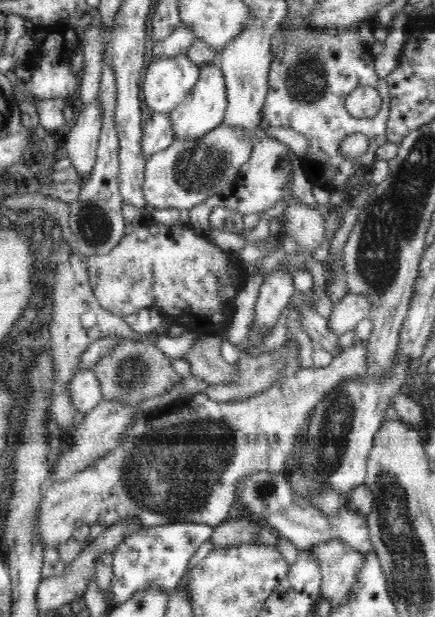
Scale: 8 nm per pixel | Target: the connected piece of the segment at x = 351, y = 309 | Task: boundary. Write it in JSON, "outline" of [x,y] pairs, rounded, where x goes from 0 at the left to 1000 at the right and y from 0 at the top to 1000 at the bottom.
{"outline":[[[802,473],[766,493],[754,524],[779,546],[811,535],[834,515],[848,515],[857,502],[851,476],[809,476]]]}

